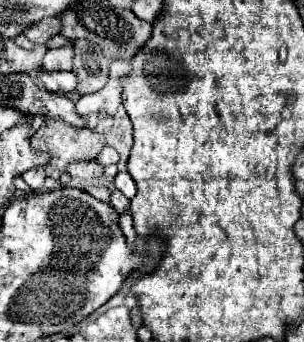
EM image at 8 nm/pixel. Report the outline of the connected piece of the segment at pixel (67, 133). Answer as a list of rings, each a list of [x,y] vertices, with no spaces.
[[[46,121],[30,139],[36,153],[50,155],[50,167],[66,171],[66,165],[96,159],[104,147],[104,135],[92,129],[74,129],[66,123]]]

